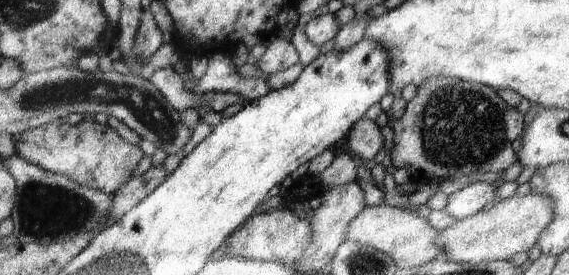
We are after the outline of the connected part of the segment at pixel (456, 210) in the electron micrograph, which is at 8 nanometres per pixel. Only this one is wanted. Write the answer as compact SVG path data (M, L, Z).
M476 182L454 191L446 196L444 213L452 219L460 220L478 213L484 205L492 204L494 201L494 184Z

